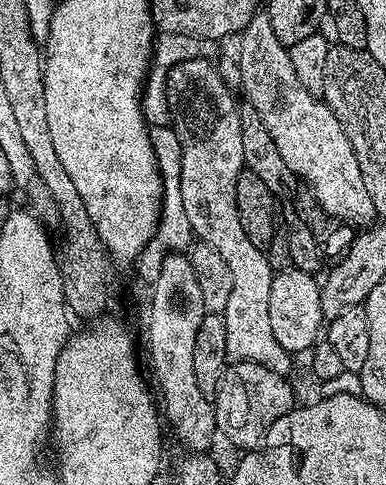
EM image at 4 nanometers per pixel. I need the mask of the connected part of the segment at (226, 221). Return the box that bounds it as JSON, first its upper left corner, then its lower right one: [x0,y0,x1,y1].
[164,57,291,376]

